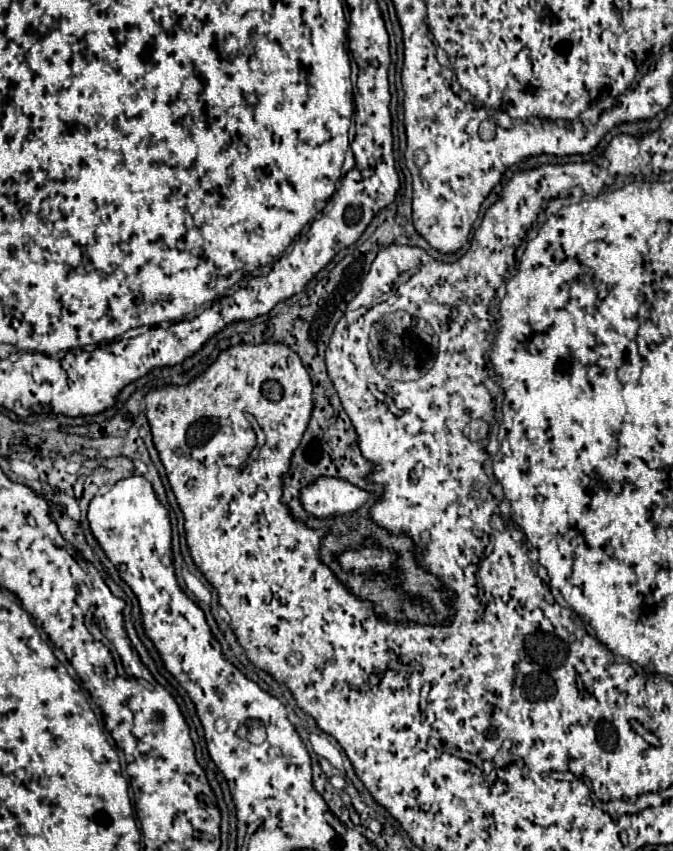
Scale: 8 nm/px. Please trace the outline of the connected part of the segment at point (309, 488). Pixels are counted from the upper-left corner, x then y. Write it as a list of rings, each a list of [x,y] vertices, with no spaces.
[[[319,476],[299,492],[303,510],[319,520],[353,514],[367,502],[367,498],[367,490],[361,490],[347,480],[331,476]]]

